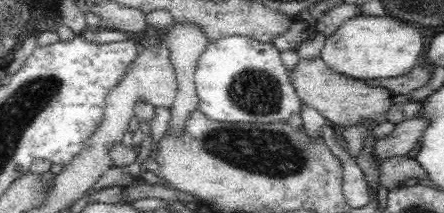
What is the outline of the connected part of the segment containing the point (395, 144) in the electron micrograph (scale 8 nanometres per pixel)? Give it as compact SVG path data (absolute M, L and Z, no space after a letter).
M414 116L406 118L400 125L394 126L394 131L374 143L374 156L377 158L377 165L382 165L386 159L406 155L408 151L416 146L417 139L421 138L421 131L428 126L428 118Z

